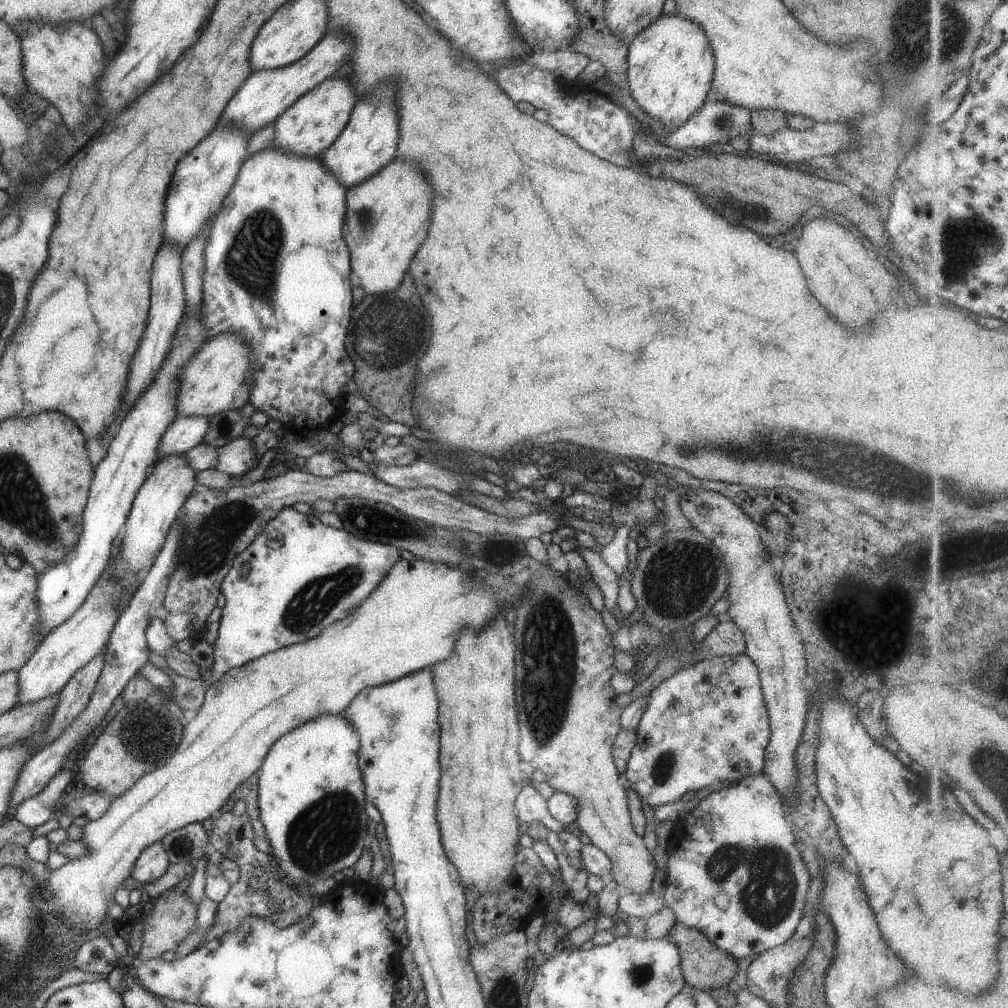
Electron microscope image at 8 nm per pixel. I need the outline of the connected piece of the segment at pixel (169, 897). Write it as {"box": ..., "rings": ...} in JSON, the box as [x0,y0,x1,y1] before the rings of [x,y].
{"box":[140,885,197,959],"rings":[[[185,885],[177,887],[168,889],[161,894],[161,898],[152,900],[152,909],[145,918],[145,934],[142,934],[142,940],[144,940],[141,946],[142,952],[140,952],[142,958],[155,959],[167,950],[175,951],[196,924],[197,906],[194,906],[186,896]]]}

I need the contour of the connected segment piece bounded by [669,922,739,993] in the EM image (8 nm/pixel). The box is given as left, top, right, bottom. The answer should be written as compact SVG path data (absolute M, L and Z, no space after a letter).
M676 922L670 930L672 941L680 948L682 958L682 974L690 988L710 993L712 989L724 988L738 974L739 966L736 958L720 950L700 930Z

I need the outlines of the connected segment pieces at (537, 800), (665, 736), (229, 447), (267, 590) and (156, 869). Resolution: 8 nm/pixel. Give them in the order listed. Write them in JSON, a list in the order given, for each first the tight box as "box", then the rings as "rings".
[{"box":[514,783,567,834],"rings":[[[530,783],[526,784],[518,793],[514,806],[520,823],[526,822],[526,824],[530,824],[541,821],[554,834],[564,831],[564,828],[567,826],[552,818],[547,806],[547,800]]]},{"box":[626,654,770,808],"rings":[[[746,654],[738,656],[715,656],[696,661],[691,665],[684,667],[682,670],[674,673],[670,678],[663,680],[658,686],[654,687],[649,694],[648,704],[640,724],[637,728],[637,743],[632,749],[631,756],[626,766],[626,776],[630,781],[632,788],[638,793],[642,804],[648,804],[650,808],[656,808],[674,800],[686,799],[691,795],[695,795],[698,790],[712,786],[714,782],[731,782],[736,784],[746,776],[754,776],[754,774],[762,773],[764,768],[764,754],[766,754],[766,746],[770,742],[770,716],[766,710],[766,701],[761,689],[761,680],[759,670],[754,661]]]},{"box":[214,436,259,475],"rings":[[[244,436],[230,440],[218,449],[218,460],[214,470],[230,475],[242,475],[259,464],[250,439]]]},{"box":[206,507,401,685],"rings":[[[292,507],[280,510],[262,528],[254,542],[234,558],[230,572],[222,581],[221,592],[226,597],[226,604],[221,612],[218,636],[213,645],[212,678],[208,678],[206,683],[210,685],[228,670],[244,666],[272,651],[306,642],[318,636],[332,622],[346,618],[360,606],[360,602],[370,596],[370,592],[401,559],[400,552],[394,546],[356,538],[347,529],[326,526],[320,522],[317,514],[303,514]]]},{"box":[131,840,171,884],"rings":[[[160,840],[150,844],[148,848],[142,850],[138,860],[134,862],[131,877],[136,880],[137,884],[152,884],[160,876],[164,876],[171,862],[168,853]]]}]

